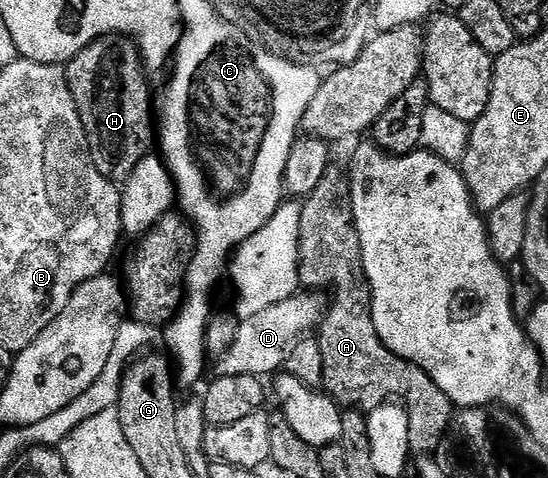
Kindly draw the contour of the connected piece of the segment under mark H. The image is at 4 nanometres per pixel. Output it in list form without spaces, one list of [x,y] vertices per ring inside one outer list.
[[[110,34],[86,46],[65,69],[97,172],[116,184],[126,182],[133,168],[152,153],[151,142],[153,146],[157,138],[153,118],[151,122],[149,71],[138,44],[121,34]]]

